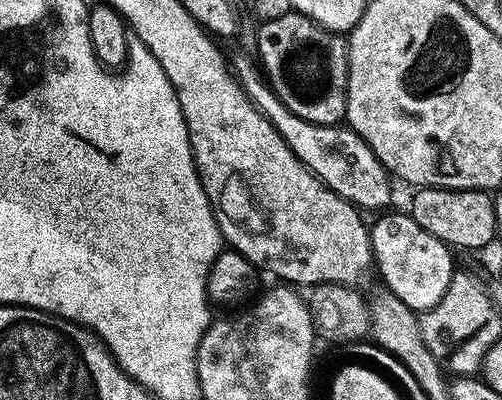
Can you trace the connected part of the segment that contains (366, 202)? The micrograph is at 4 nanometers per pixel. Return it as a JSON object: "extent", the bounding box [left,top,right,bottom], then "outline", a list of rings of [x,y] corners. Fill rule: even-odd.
{"extent":[233,59,393,213],"outline":[[[247,59],[234,60],[233,63],[233,70],[243,88],[247,90],[248,97],[266,115],[267,120],[277,131],[285,137],[285,141],[293,149],[293,153],[297,153],[299,160],[326,187],[333,189],[333,193],[341,196],[346,203],[351,203],[364,212],[375,211],[374,213],[379,213],[390,208],[387,206],[391,203],[393,179],[385,169],[385,165],[381,165],[377,153],[373,153],[371,146],[346,125],[330,127],[320,123],[306,123],[301,117],[294,115],[265,82],[260,68],[256,64],[255,67]]]}

